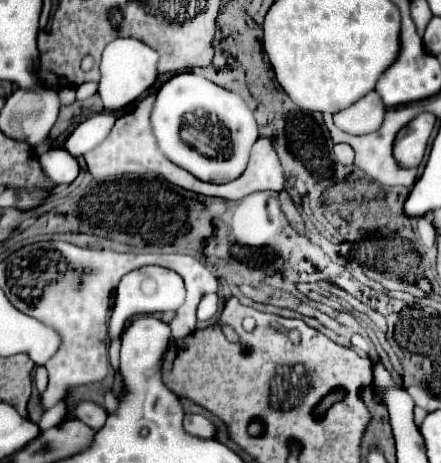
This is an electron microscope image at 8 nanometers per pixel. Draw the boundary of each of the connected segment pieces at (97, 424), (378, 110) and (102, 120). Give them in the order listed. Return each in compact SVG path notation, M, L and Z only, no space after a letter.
M80 403L76 407L76 417L80 421L84 421L88 427L92 429L100 429L104 425L104 419L106 419L106 413L100 405L96 403Z
M370 91L352 107L334 113L334 125L340 127L344 133L364 135L378 129L378 123L382 123L384 113L386 105L382 103L380 95L376 91Z
M98 113L98 115L90 117L90 119L86 119L84 123L80 123L72 131L72 135L64 143L64 149L70 151L70 155L80 157L86 151L98 147L110 135L112 127L114 127L114 115Z

